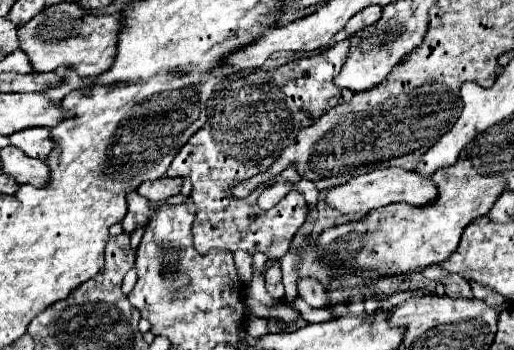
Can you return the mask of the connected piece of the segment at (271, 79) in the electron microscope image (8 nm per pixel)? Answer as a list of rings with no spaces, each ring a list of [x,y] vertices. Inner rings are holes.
[[[346,38],[338,44],[334,44],[332,48],[328,48],[326,52],[318,52],[312,56],[294,56],[284,66],[276,68],[274,72],[258,72],[258,74],[248,74],[248,76],[236,78],[210,102],[206,124],[190,138],[190,144],[186,144],[186,148],[182,148],[182,152],[178,152],[178,156],[174,158],[174,164],[170,164],[170,168],[166,172],[166,176],[182,176],[182,178],[192,180],[190,198],[194,200],[194,206],[196,206],[192,236],[194,236],[194,248],[198,254],[206,254],[210,250],[228,250],[228,252],[244,250],[248,254],[264,252],[270,260],[278,260],[286,254],[292,236],[304,224],[304,218],[308,212],[304,196],[298,190],[290,190],[282,198],[282,202],[276,204],[274,208],[258,210],[256,200],[266,186],[258,186],[244,200],[228,198],[226,190],[228,190],[228,186],[232,186],[240,180],[246,180],[258,172],[264,172],[280,156],[282,148],[286,148],[296,138],[298,128],[312,124],[310,120],[316,120],[318,116],[322,116],[324,112],[328,112],[330,108],[334,108],[340,102],[340,98],[342,98],[340,88],[332,82],[338,76],[338,72],[342,70],[342,64],[346,62],[346,54],[350,52],[350,48],[352,48],[352,40]],[[252,210],[256,212],[254,220],[250,220]]]

